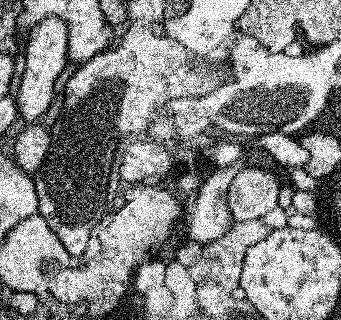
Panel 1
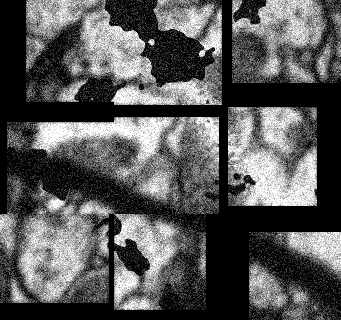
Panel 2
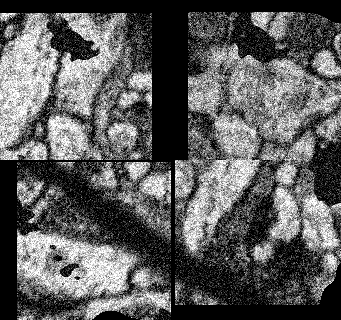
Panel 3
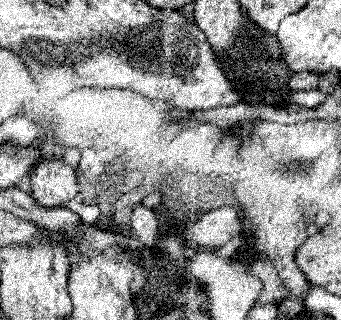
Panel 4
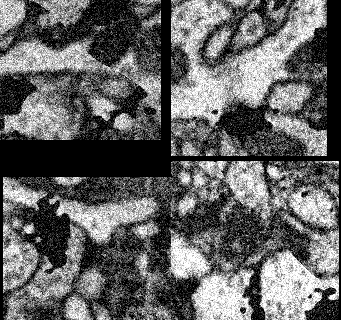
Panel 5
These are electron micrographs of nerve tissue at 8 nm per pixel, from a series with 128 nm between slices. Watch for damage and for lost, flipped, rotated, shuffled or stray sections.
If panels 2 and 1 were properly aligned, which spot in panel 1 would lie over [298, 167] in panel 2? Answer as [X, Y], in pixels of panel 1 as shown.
[3, 153]

